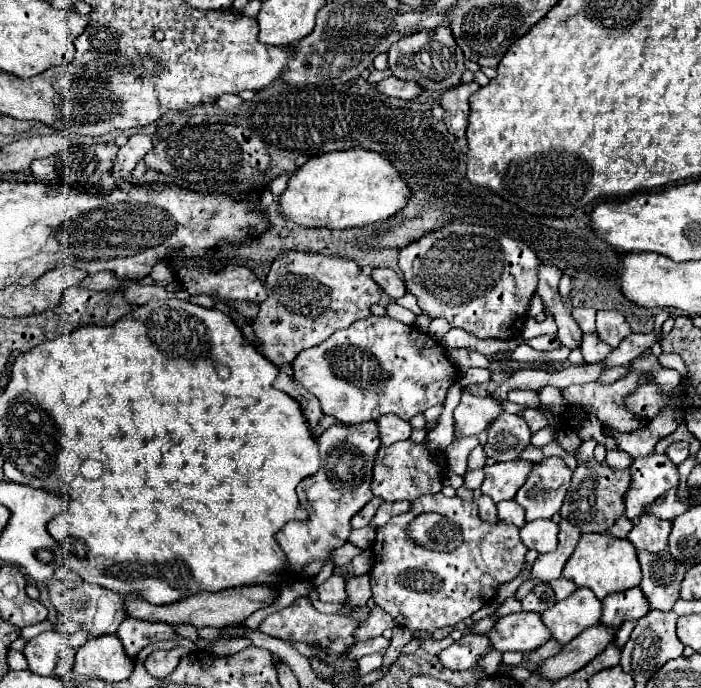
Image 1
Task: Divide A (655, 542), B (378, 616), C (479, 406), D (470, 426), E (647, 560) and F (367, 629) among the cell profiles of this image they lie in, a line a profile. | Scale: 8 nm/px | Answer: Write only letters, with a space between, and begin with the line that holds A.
A
B F
C D
E

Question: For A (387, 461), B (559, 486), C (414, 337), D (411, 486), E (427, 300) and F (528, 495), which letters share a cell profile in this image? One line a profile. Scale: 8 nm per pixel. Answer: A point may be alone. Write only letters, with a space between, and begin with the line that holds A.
A D
B F
C
E

